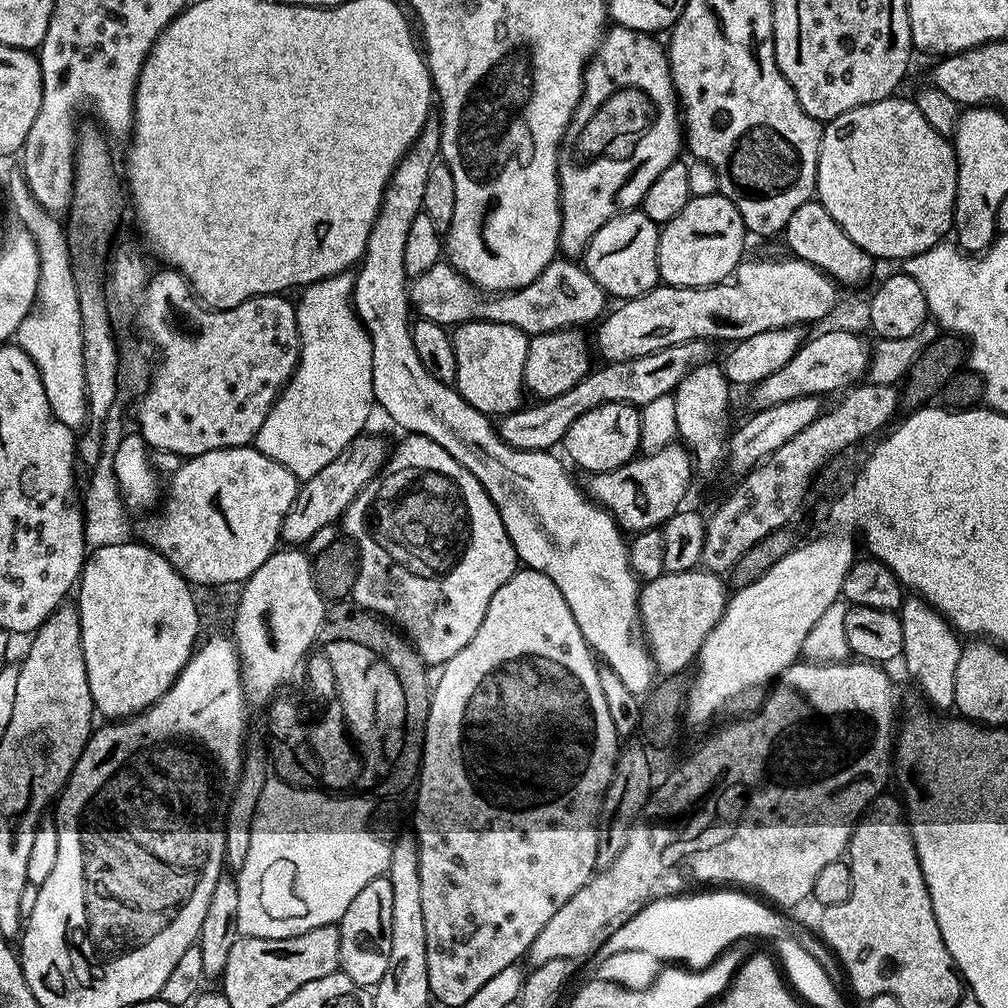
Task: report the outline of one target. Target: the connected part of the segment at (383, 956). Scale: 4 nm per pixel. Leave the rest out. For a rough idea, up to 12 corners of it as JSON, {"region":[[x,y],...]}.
{"region":[[390,882],[342,914],[339,971],[375,989],[390,963]]}

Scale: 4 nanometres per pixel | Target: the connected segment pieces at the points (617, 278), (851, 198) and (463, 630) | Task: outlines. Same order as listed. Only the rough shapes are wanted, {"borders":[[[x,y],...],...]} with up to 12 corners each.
{"borders":[[[621,212],[594,234],[582,263],[617,301],[661,283],[660,228]],[[915,99],[823,125],[815,199],[877,261],[953,231],[953,141]],[[411,434],[342,517],[351,599],[448,663],[517,572],[482,482]]]}

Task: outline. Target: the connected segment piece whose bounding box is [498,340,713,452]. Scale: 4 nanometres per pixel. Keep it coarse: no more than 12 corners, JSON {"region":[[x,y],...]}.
{"region":[[691,340],[593,367],[558,398],[499,417],[503,440],[547,452],[603,404],[671,396],[713,359]]}

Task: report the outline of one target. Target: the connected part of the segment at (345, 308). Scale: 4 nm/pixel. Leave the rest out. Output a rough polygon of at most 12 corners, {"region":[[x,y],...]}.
{"region":[[340,272],[296,302],[300,361],[255,438],[300,482],[374,412]]}

